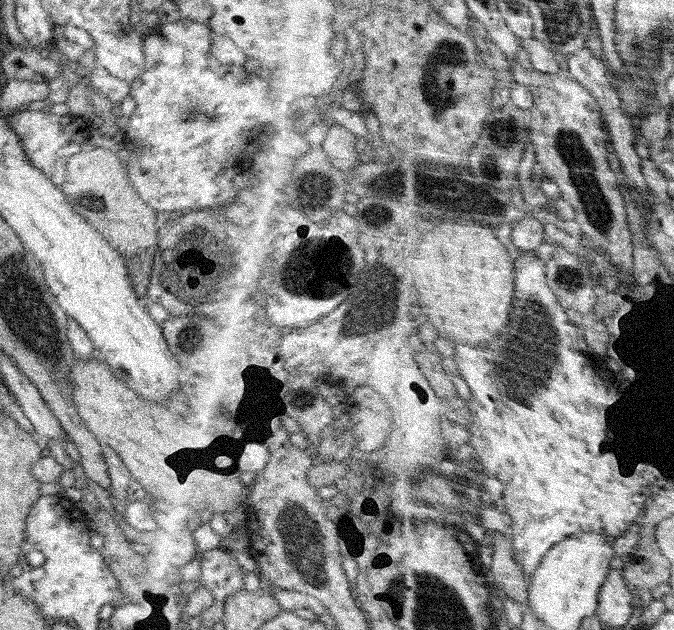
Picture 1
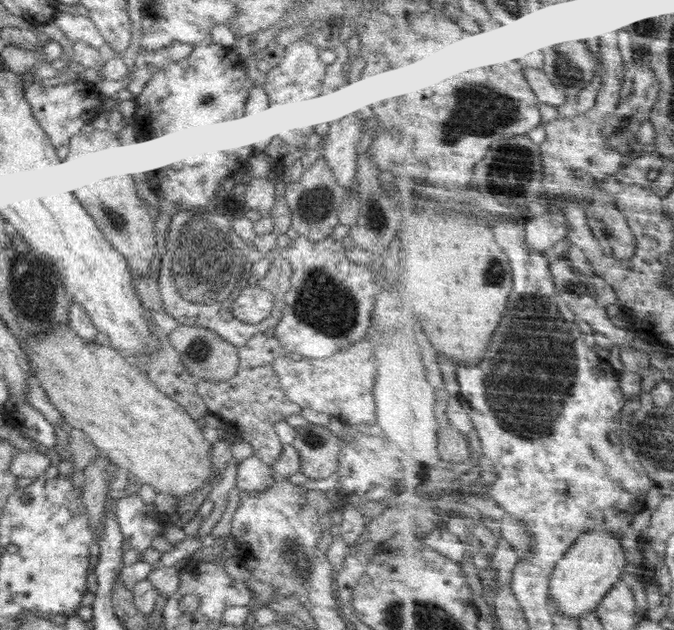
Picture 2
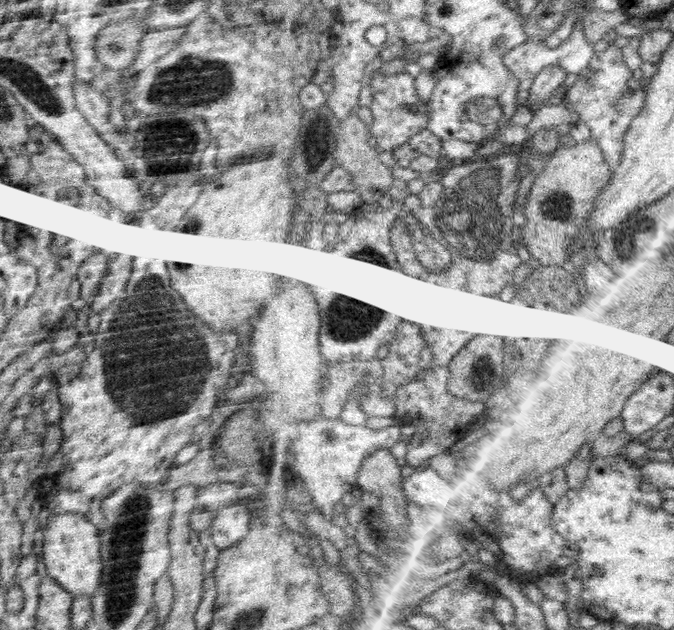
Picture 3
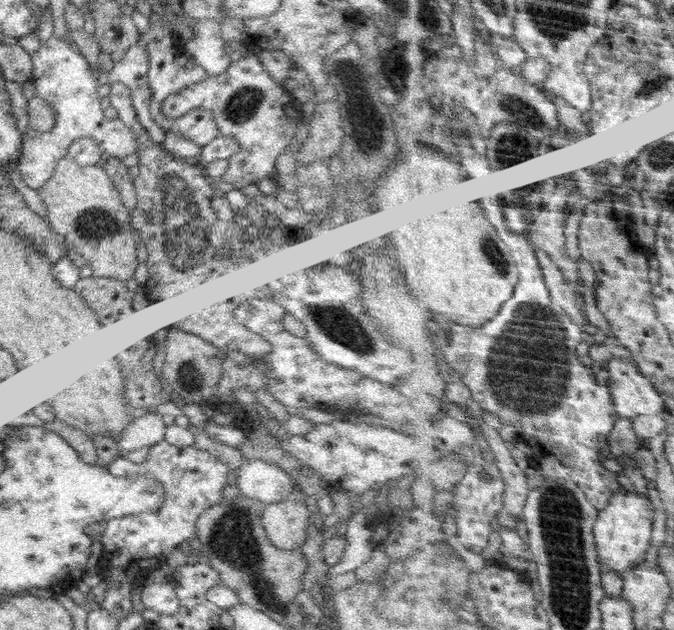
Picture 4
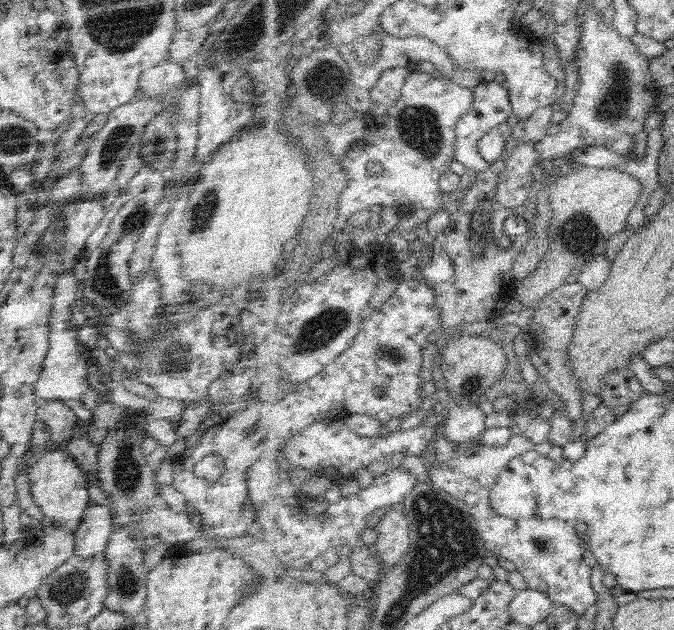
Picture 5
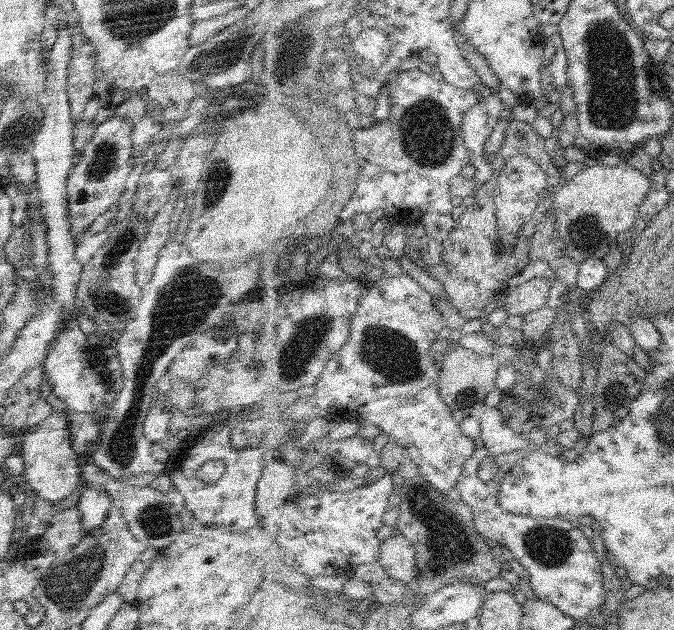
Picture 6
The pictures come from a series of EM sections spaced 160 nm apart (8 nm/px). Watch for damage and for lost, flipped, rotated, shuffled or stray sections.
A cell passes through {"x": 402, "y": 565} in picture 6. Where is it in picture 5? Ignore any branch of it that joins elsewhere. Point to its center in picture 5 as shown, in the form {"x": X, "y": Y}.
{"x": 392, "y": 542}

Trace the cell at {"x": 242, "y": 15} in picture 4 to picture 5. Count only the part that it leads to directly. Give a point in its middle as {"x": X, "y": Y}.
{"x": 478, "y": 33}

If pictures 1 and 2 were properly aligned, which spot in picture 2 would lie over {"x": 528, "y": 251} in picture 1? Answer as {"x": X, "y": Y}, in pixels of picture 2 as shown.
{"x": 528, "y": 263}

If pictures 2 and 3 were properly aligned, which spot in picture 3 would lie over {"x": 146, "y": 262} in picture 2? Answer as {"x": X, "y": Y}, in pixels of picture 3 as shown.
{"x": 529, "y": 229}

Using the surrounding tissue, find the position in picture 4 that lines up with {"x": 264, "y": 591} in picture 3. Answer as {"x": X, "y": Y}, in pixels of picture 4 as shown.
{"x": 431, "y": 592}

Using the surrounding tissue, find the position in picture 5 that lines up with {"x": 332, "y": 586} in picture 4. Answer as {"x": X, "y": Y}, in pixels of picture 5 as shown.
{"x": 353, "y": 580}

